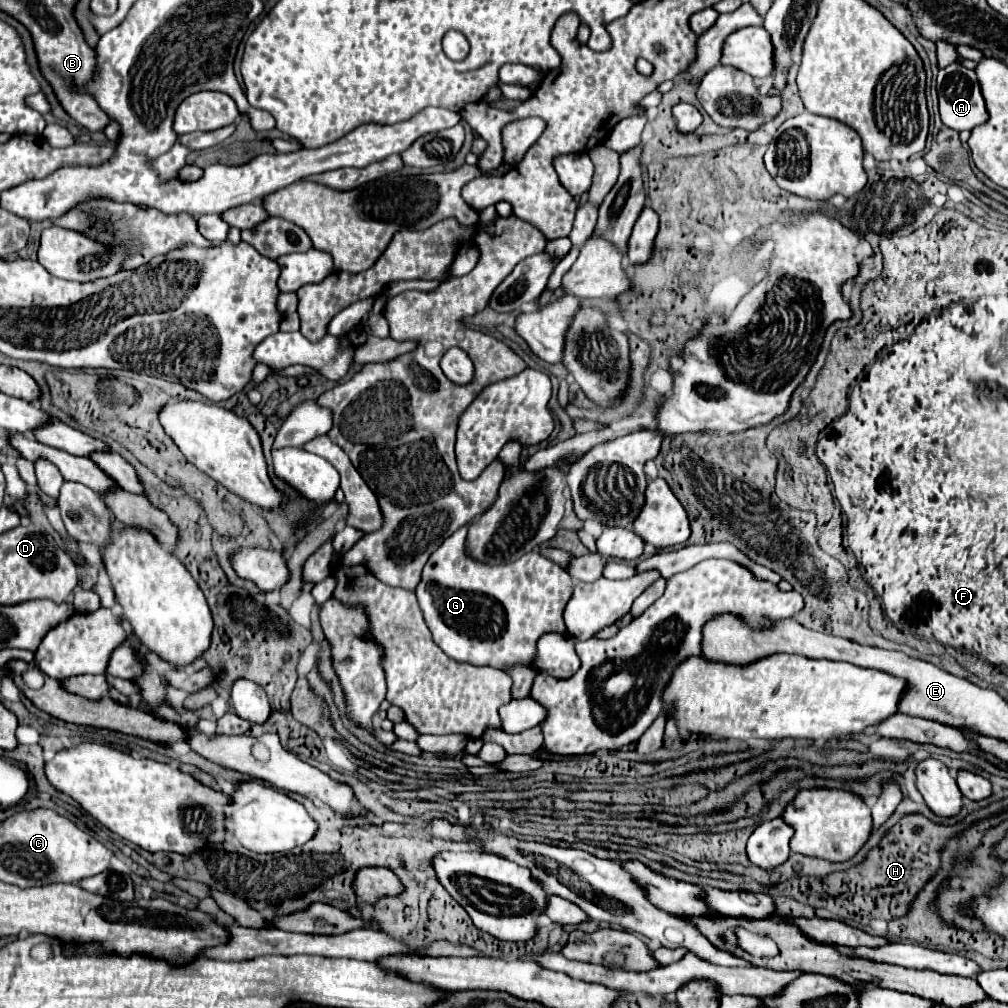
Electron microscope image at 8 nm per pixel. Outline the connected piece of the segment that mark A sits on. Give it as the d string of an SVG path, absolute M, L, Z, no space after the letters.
M959 61L939 69L937 93L939 93L941 121L949 129L965 131L965 129L973 129L973 127L977 127L977 125L981 125L981 123L985 123L989 119L989 113L985 109L985 101L983 101L983 95L981 95L981 85L977 83L975 71L963 67Z

